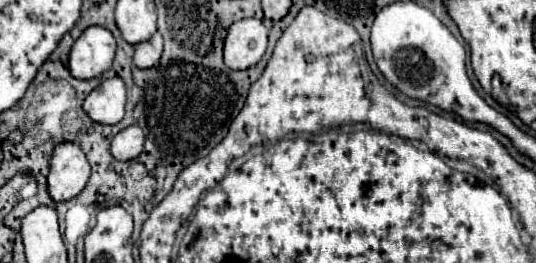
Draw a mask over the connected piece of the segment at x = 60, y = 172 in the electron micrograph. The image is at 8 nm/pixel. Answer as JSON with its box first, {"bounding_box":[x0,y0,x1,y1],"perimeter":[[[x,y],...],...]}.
{"bounding_box":[47,142,91,202],"perimeter":[[[61,142],[55,146],[47,176],[47,190],[55,202],[75,198],[89,182],[89,176],[91,166],[77,144]]]}

